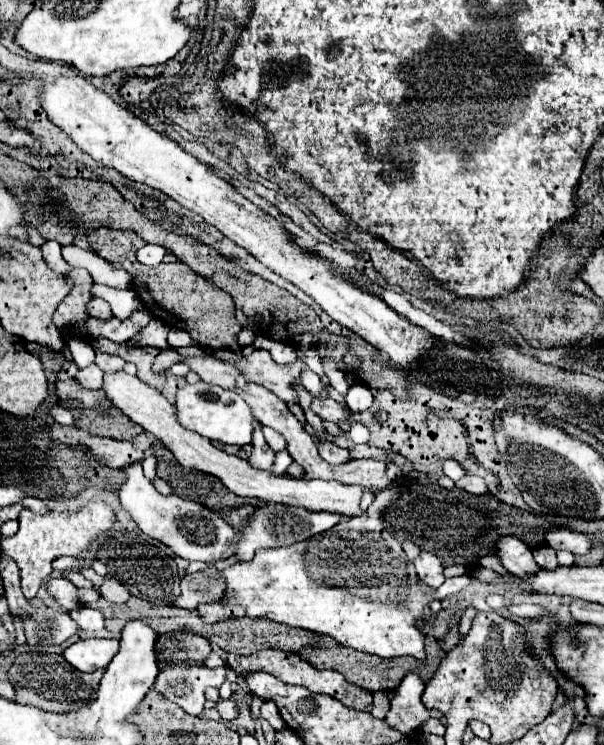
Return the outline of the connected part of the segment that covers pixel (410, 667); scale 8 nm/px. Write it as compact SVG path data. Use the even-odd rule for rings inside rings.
M319 636L319 638L321 638L321 646L317 646L315 650L313 650L313 648L303 650L301 656L307 658L311 666L315 666L315 668L319 668L319 670L323 670L323 668L325 668L325 670L335 670L335 672L343 674L347 682L351 682L351 684L355 684L355 686L359 686L359 688L365 688L365 690L369 690L369 692L371 692L371 690L375 690L375 692L377 692L377 690L383 690L383 692L395 690L395 688L401 684L401 680L403 680L403 676L405 676L407 672L419 672L421 680L427 682L427 680L431 680L431 676L435 674L435 668L439 668L439 660L443 660L443 656L445 656L445 652L439 648L439 644L437 644L437 640L435 640L433 636L427 636L427 640L425 640L427 664L421 664L419 660L409 658L409 656L395 658L395 660L383 660L383 658L379 658L379 656L371 656L371 654L365 654L365 652L355 652L355 650L351 650L351 648L343 648L343 646L335 644L335 640L327 638L327 636Z

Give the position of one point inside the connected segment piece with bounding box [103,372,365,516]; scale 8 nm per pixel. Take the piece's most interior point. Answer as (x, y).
(145, 405)

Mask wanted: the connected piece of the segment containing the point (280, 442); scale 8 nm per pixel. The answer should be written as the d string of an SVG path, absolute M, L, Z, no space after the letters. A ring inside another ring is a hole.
M263 426L263 434L265 434L265 440L267 440L267 444L269 444L269 448L273 450L273 452L281 452L281 450L285 450L285 440L283 440L283 436L279 434L279 432L275 432L273 428L267 428L267 426Z

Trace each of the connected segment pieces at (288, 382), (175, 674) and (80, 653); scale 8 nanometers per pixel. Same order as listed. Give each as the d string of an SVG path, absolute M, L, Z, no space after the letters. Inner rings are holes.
M255 350L249 356L243 356L239 362L233 362L247 380L261 384L263 388L277 394L283 402L297 402L297 392L293 390L293 382L299 382L299 372L305 366L301 360L295 364L275 364L267 350Z
M173 664L173 666L161 668L153 688L161 692L165 698L169 698L171 702L175 702L177 706L181 706L187 714L199 716L205 704L205 690L209 686L221 686L223 680L225 680L225 674L221 668L207 668L203 664Z
M87 638L65 648L63 656L79 672L95 672L99 668L105 668L117 654L117 650L119 650L117 640Z

